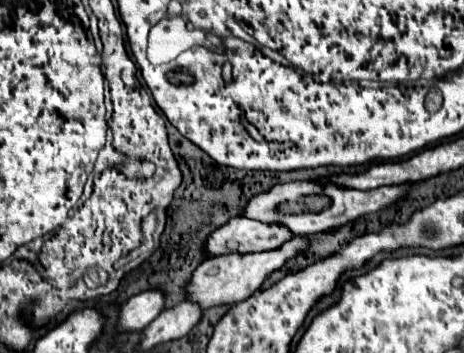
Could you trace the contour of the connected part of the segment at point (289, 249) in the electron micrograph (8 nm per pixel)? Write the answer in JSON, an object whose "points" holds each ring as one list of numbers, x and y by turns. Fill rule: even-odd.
{"points":[[295,236,293,240,285,242,281,248,277,250,269,250,269,252,257,252,257,254,225,254,219,258,207,258,195,272,193,278,187,286,187,292,193,302,199,302,203,306,203,310,217,306,217,304,235,304,241,302,245,298,249,298,255,290,259,290,259,286,265,282,265,278,275,272,281,270,289,260,305,254,311,248,311,240,307,236]]}

